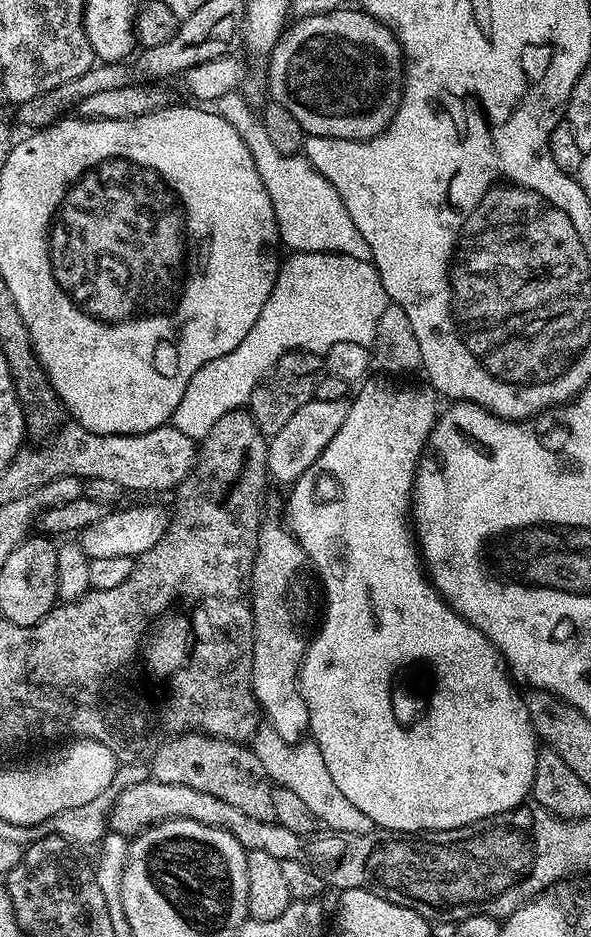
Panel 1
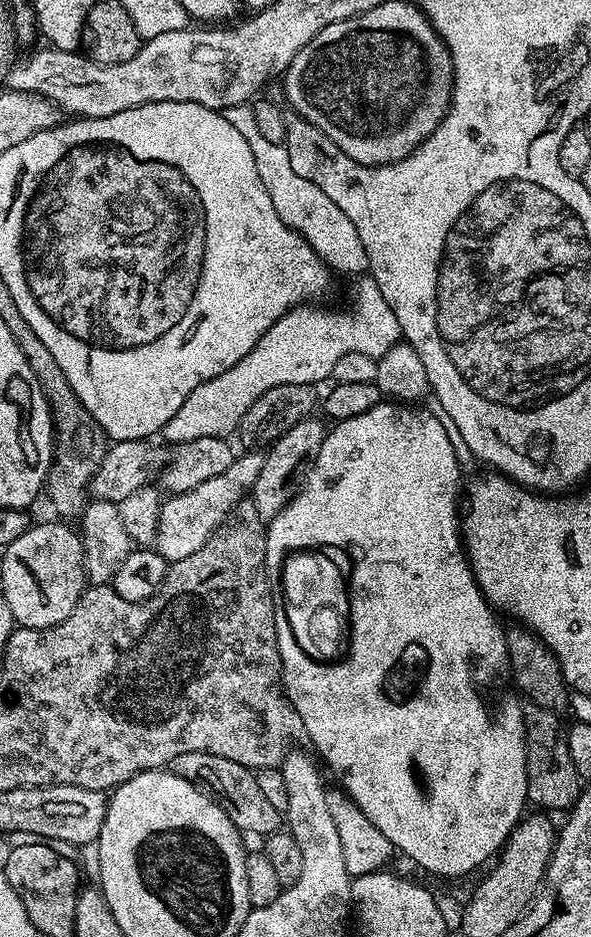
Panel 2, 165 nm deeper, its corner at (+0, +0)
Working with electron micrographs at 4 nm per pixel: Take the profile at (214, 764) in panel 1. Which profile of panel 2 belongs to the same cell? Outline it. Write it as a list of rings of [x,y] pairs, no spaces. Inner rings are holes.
[[[201,752],[178,754],[178,758],[172,760],[170,768],[176,775],[186,778],[186,782],[204,791],[228,815],[230,822],[234,822],[234,826],[241,833],[253,832],[257,838],[263,838],[272,832],[281,831],[282,814],[274,810],[271,802],[262,795],[253,769],[238,762],[230,762],[230,758],[218,758],[214,754]]]

